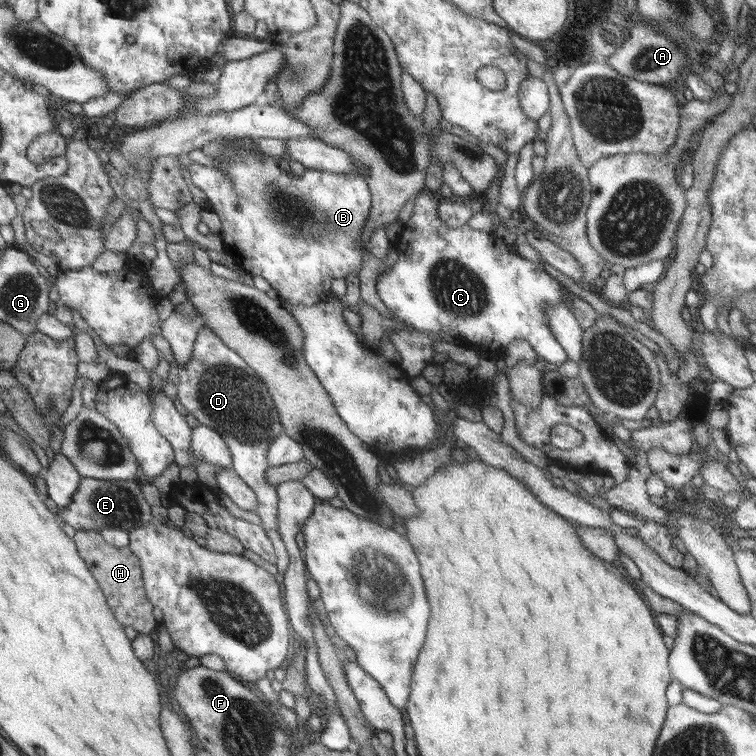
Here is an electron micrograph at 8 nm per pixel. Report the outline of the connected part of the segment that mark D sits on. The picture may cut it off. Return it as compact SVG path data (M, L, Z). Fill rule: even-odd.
M206 327L197 332L190 360L186 364L178 364L177 367L179 379L175 387L180 404L199 420L199 424L213 427L225 437L232 452L232 470L241 475L241 479L257 494L259 506L256 506L256 512L262 519L262 525L267 529L276 528L279 523L277 518L279 496L277 487L267 481L267 470L270 469L268 452L271 443L285 432L285 427L266 383L249 363L232 348L226 346L213 330Z

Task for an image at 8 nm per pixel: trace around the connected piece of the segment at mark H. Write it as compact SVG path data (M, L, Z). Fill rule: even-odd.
M90 529L76 531L74 543L78 555L89 564L90 573L103 590L108 607L116 616L118 623L132 626L138 633L147 635L150 635L154 629L157 630L159 623L153 616L154 606L149 602L145 591L144 568L129 546L124 548L111 546L98 531Z

